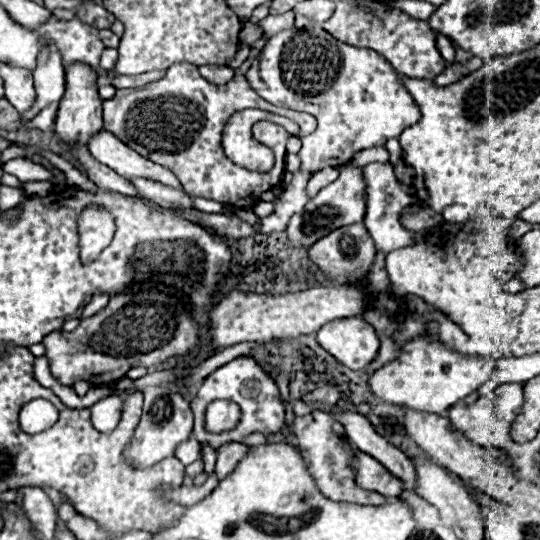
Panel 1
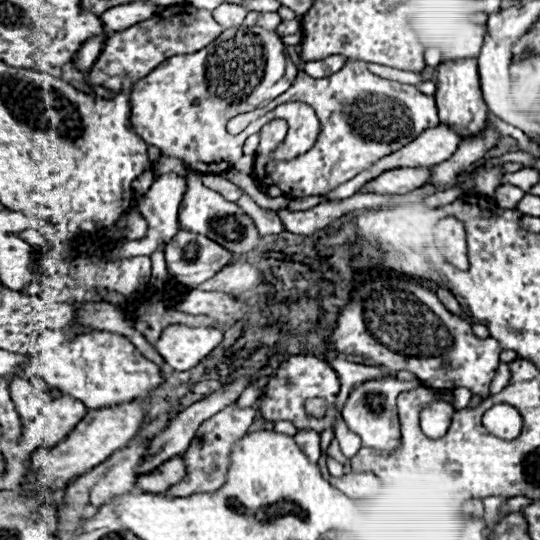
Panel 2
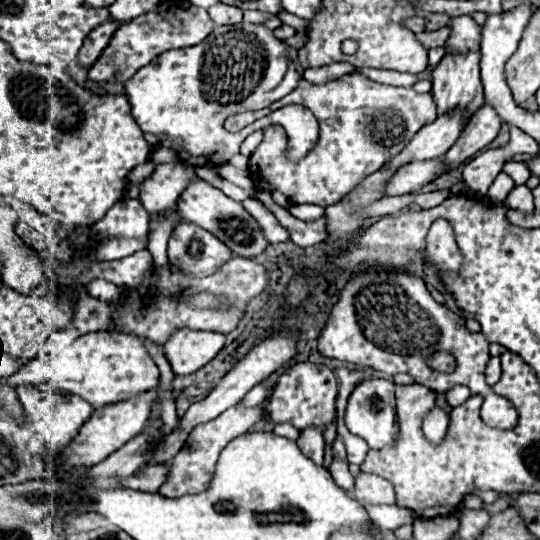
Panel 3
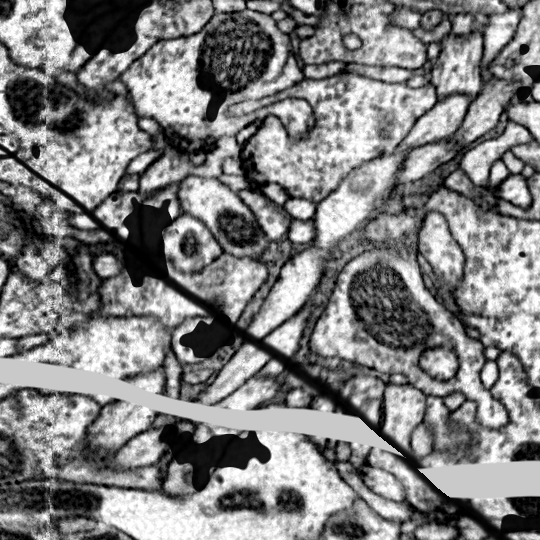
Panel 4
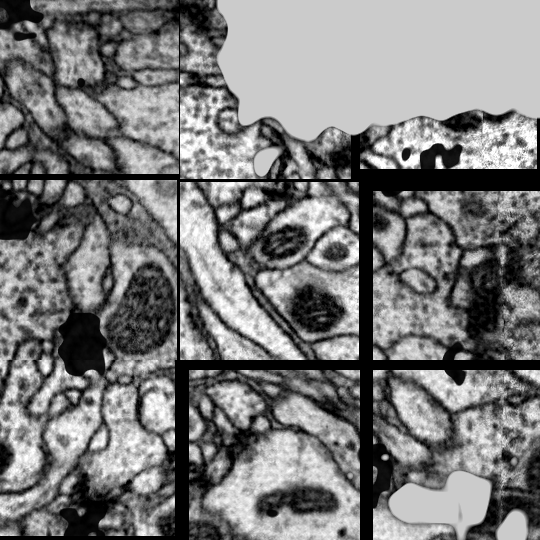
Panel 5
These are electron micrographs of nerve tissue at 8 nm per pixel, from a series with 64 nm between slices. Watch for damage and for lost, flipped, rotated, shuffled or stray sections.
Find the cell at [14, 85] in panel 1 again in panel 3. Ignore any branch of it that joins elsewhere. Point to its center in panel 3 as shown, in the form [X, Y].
[528, 68]

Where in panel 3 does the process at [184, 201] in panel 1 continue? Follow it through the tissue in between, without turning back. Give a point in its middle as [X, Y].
[408, 181]

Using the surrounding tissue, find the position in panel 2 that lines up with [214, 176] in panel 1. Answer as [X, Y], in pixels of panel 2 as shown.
[325, 166]

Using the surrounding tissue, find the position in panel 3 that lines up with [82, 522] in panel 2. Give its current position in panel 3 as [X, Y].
[84, 520]

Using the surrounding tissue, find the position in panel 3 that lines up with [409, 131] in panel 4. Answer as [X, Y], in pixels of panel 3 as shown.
[413, 137]

